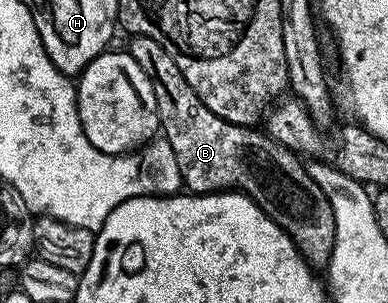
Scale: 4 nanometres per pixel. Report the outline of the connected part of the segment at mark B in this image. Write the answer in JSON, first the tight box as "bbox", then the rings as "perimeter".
{"bbox":[129,35,335,268],"perimeter":[[[132,35],[129,42],[129,54],[133,61],[137,61],[137,65],[141,65],[141,69],[145,69],[145,77],[149,77],[153,85],[153,97],[157,97],[159,126],[177,157],[183,187],[197,195],[214,195],[220,191],[240,191],[242,195],[248,195],[270,219],[277,221],[277,225],[285,229],[285,233],[289,233],[289,237],[312,268],[326,268],[331,261],[331,250],[335,244],[335,218],[331,202],[325,197],[321,185],[317,185],[317,181],[313,181],[308,173],[307,163],[296,152],[290,151],[262,130],[230,123],[217,117],[217,113],[205,109],[201,97],[193,93],[187,78],[181,73],[181,69],[177,69],[175,58],[165,53],[165,49],[161,49],[161,45],[153,41],[153,37]]]}

